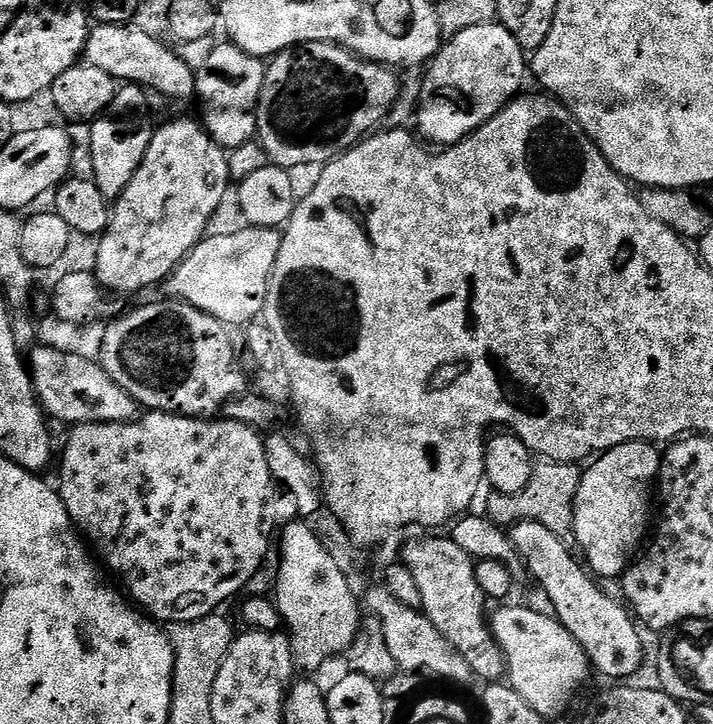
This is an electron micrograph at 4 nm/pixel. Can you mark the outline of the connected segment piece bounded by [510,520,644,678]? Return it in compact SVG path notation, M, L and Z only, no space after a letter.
M517 520L511 525L510 535L516 553L524 561L527 575L532 575L540 583L537 584L539 591L549 595L556 619L576 639L578 646L582 646L588 655L589 665L604 676L627 678L634 674L644 661L644 650L638 638L637 621L625 605L596 588L597 581L589 575L579 559L576 561L572 557L571 550L564 545L567 543L554 534L554 530L546 530L546 526L538 522Z

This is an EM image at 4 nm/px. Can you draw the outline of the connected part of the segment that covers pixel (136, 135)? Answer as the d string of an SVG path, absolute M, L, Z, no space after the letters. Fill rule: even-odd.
M124 84L117 91L112 105L102 116L91 121L92 128L92 172L91 179L95 180L98 190L110 202L130 186L130 178L142 166L142 158L146 158L146 150L152 145L154 123L148 117L148 100L145 89L138 84Z

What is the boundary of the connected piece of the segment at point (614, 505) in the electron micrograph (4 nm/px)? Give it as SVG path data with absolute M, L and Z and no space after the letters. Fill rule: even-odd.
M631 440L599 453L587 465L589 468L583 469L572 531L574 540L584 551L587 567L597 577L605 576L608 580L623 577L634 553L641 547L640 539L648 528L648 507L654 504L654 485L660 475L661 455L661 449L655 443Z

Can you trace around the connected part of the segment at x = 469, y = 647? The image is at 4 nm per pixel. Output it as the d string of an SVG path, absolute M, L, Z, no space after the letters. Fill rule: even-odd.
M432 534L429 540L412 540L404 548L403 564L414 574L418 594L422 594L420 608L424 616L434 622L434 630L466 658L473 677L483 682L505 679L506 665L498 642L492 636L489 617L484 616L486 597L475 577L477 561L466 550L460 549L447 535Z

